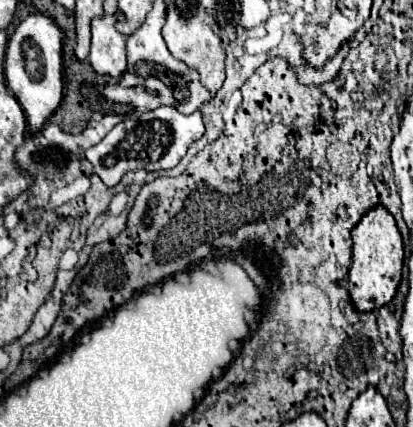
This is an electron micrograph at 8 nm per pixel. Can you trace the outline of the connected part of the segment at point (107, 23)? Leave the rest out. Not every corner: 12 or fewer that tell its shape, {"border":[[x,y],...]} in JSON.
{"border":[[116,16],[92,20],[90,64],[122,76],[126,36]]}

